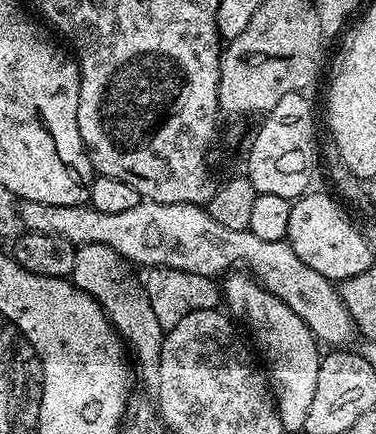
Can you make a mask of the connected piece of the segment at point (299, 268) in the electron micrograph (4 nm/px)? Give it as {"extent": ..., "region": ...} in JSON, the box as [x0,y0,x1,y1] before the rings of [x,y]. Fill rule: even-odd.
{"extent":[18,197,356,345],"region":[[[37,197],[27,198],[25,201],[19,202],[18,212],[22,218],[22,226],[26,231],[35,231],[36,233],[52,233],[56,237],[64,237],[68,241],[72,241],[78,247],[84,245],[108,245],[108,249],[116,249],[116,253],[122,256],[127,264],[143,263],[146,269],[156,267],[171,267],[174,270],[184,270],[192,274],[200,274],[211,277],[222,277],[227,273],[233,272],[235,269],[248,269],[249,274],[253,275],[262,286],[267,287],[276,297],[280,297],[284,301],[284,305],[288,305],[288,309],[292,309],[292,313],[296,313],[296,317],[300,317],[307,325],[314,338],[323,344],[334,343],[330,345],[346,345],[350,338],[356,335],[356,326],[352,316],[344,305],[339,288],[335,286],[331,280],[325,279],[320,273],[316,273],[316,269],[312,269],[308,265],[304,265],[304,261],[300,261],[300,257],[296,257],[296,253],[291,249],[289,242],[286,241],[260,241],[260,237],[256,237],[256,233],[251,231],[241,231],[240,229],[224,229],[224,225],[212,221],[212,217],[206,212],[205,206],[196,203],[152,203],[149,201],[140,201],[136,205],[136,209],[127,209],[125,213],[100,213],[95,207],[89,205],[63,205],[61,203],[41,203]]]}

